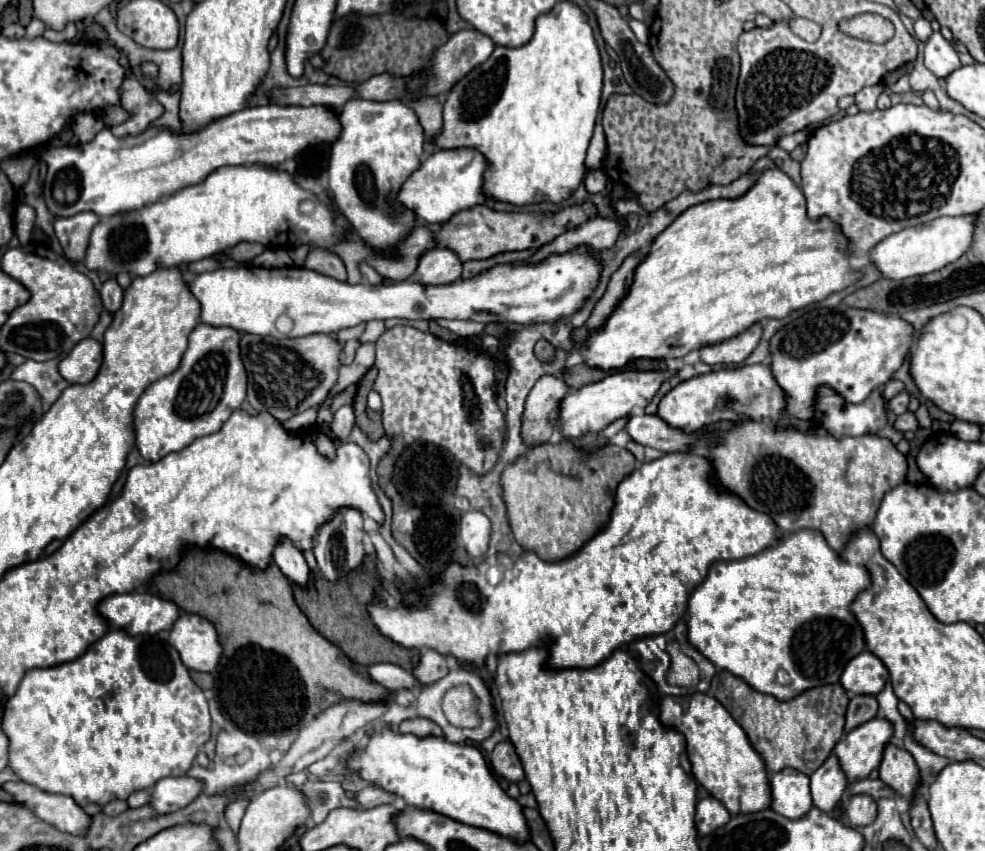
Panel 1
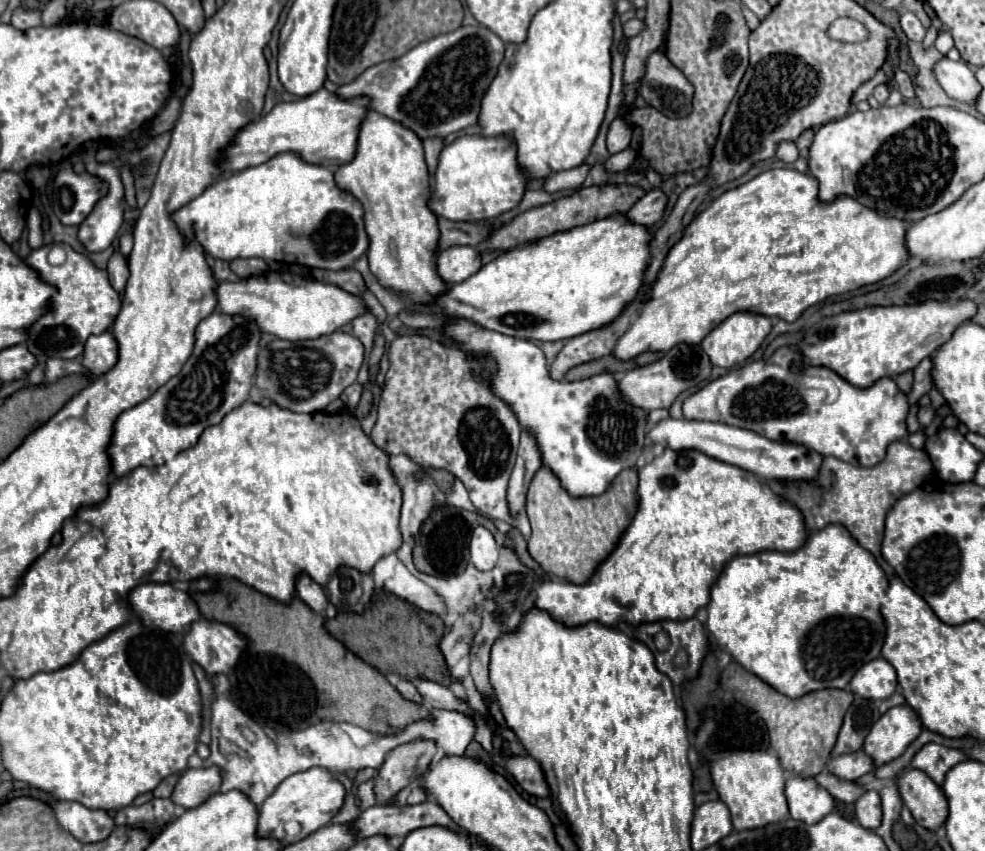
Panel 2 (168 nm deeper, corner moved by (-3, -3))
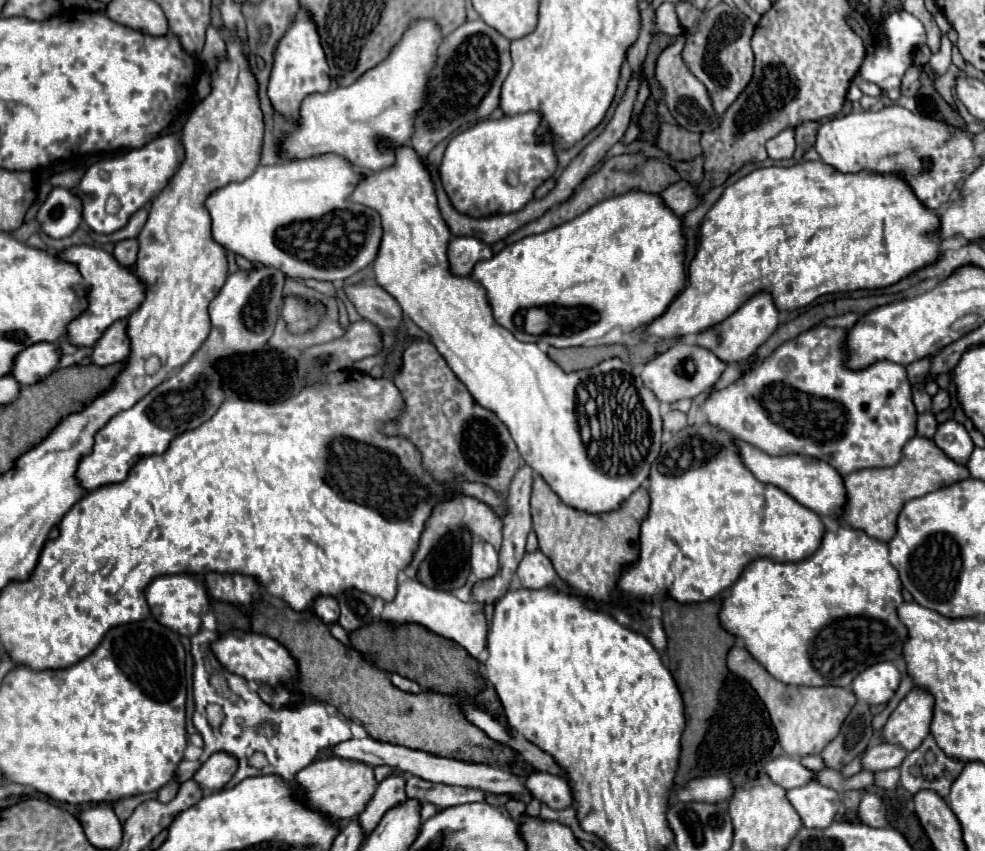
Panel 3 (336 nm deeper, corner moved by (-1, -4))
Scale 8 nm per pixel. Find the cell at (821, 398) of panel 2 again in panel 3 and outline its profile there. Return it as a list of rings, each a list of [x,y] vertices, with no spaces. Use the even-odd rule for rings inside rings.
[[[819,324],[797,338],[787,340],[769,358],[765,358],[763,364],[751,368],[729,388],[719,390],[705,400],[701,408],[707,414],[707,422],[771,456],[801,454],[823,460],[841,476],[865,468],[895,466],[903,456],[903,446],[917,434],[917,410],[907,370],[905,366],[889,360],[879,360],[863,370],[845,366],[847,334],[847,328]]]

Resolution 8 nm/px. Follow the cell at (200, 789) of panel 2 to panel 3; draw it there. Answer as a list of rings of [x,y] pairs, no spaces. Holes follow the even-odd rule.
[[[215,752],[199,768],[199,772],[193,776],[193,780],[197,780],[201,784],[201,788],[221,790],[231,780],[231,776],[235,774],[237,766],[239,766],[237,758],[231,756],[229,752]]]

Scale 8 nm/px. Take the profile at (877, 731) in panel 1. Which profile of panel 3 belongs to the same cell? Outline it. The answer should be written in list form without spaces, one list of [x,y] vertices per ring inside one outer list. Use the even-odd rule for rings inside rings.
[[[913,688],[893,710],[887,724],[881,730],[885,742],[899,744],[907,752],[913,752],[929,734],[933,720],[933,696],[929,690]]]

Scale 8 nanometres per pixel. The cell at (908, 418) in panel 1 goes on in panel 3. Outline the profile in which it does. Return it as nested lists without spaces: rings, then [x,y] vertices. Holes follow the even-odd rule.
[[[939,390],[939,394],[937,396],[933,396],[933,408],[931,408],[931,412],[933,414],[937,414],[937,412],[941,412],[941,410],[945,410],[947,406],[949,406],[949,392],[947,390]]]

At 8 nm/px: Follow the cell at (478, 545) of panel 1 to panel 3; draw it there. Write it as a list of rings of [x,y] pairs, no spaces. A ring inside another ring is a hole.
[[[477,540],[471,548],[471,570],[479,580],[489,580],[499,570],[497,550],[483,540]]]

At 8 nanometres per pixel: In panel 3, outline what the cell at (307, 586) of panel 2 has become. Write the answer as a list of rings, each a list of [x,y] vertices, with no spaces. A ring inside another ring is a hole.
[[[323,596],[323,598],[315,598],[313,604],[315,614],[325,622],[325,624],[335,624],[339,620],[339,604],[335,598],[331,596]]]

